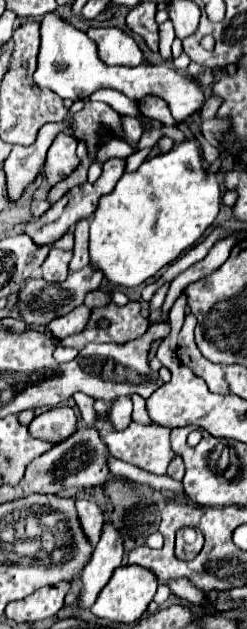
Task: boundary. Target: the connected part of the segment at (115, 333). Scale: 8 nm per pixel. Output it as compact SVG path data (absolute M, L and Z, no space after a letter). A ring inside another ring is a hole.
M112 302L104 308L94 308L90 318L92 320L88 322L84 332L80 332L76 336L68 336L68 338L60 340L60 344L68 346L68 348L78 348L78 350L82 350L90 342L126 344L130 340L140 338L148 328L148 320L144 316L140 316L138 302L130 302L122 308ZM102 318L108 318L108 328L98 326L98 322Z

